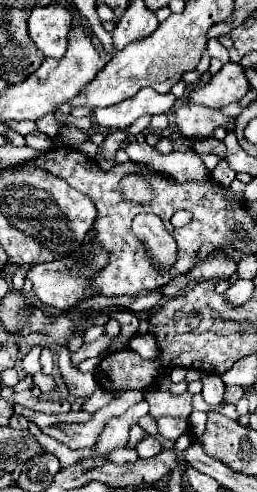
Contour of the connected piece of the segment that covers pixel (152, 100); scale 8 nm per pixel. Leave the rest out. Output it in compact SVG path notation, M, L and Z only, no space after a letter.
M140 89L134 97L130 97L126 101L120 101L110 107L94 109L92 119L106 131L128 129L142 115L166 113L174 101L176 101L176 97L172 93L160 95L152 89Z

